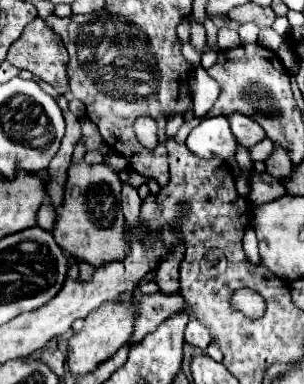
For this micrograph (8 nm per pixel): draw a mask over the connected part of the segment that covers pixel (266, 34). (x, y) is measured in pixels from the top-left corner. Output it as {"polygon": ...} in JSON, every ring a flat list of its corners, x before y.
{"polygon":[[273,28,261,29,258,35,258,43,274,52,279,49,283,40]]}

